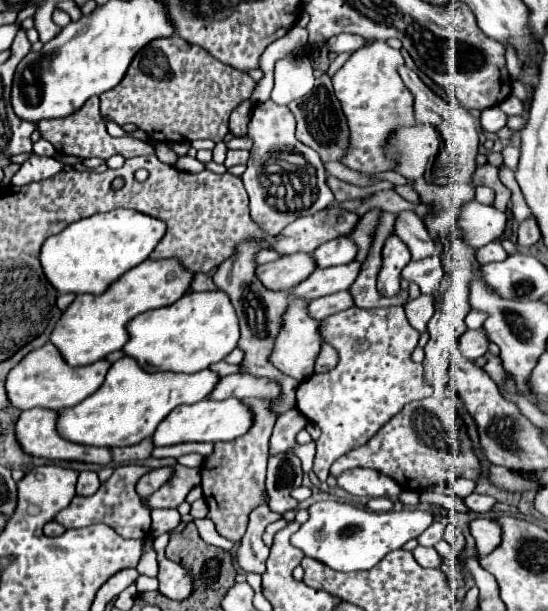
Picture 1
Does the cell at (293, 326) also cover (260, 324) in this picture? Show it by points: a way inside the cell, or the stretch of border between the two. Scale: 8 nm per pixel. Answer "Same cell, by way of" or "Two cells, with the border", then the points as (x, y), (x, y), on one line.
Two cells, with the border (291, 299), (290, 308), (287, 308), (287, 313), (283, 316), (283, 326), (279, 330), (274, 350), (271, 352), (270, 361), (275, 365)

